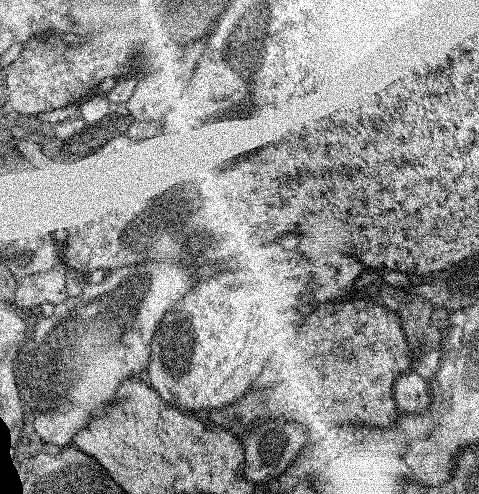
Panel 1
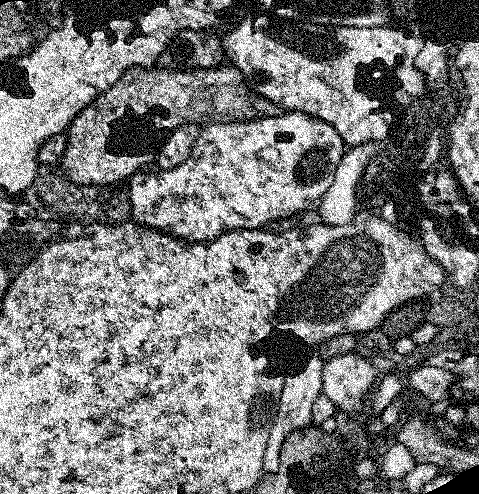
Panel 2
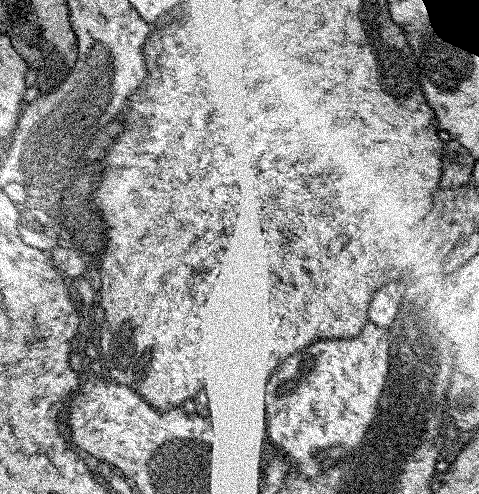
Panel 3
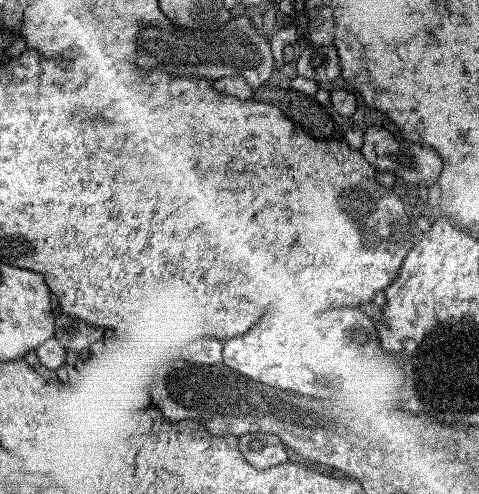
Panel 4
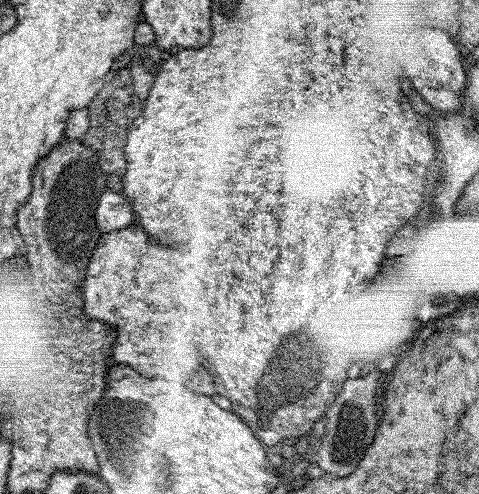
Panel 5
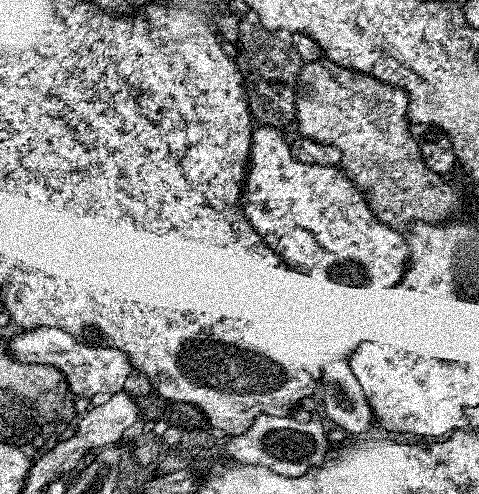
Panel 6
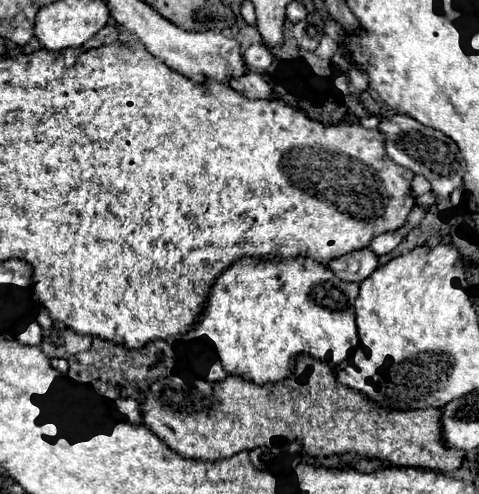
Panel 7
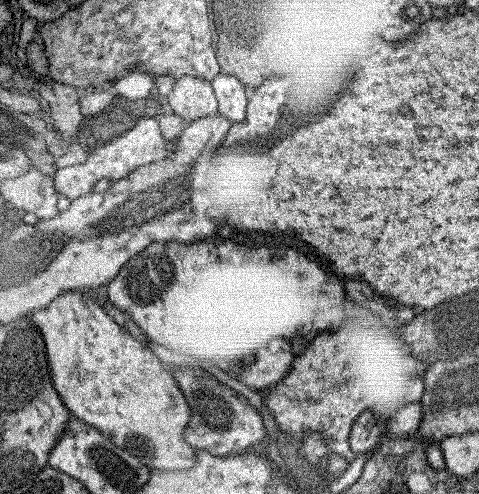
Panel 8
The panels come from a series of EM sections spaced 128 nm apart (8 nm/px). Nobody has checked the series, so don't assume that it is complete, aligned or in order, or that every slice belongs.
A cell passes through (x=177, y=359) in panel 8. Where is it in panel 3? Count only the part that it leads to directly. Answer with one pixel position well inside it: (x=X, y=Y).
(x=383, y=307)

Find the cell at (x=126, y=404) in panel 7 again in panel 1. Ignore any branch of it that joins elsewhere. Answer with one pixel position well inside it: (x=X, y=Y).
(x=413, y=395)

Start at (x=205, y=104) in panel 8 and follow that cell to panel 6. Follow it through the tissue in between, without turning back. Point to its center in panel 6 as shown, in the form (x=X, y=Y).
(x=108, y=422)

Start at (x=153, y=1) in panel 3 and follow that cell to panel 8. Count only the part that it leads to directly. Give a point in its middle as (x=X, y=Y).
(x=392, y=3)

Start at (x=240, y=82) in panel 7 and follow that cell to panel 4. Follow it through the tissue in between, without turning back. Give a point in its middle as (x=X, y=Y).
(x=237, y=87)

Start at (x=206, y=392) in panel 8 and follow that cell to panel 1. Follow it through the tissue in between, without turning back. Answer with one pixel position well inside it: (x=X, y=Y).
(x=269, y=451)

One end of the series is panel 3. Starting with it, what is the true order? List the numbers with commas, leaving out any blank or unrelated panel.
3, 4, 5, 7, 6, 2, 1, 8

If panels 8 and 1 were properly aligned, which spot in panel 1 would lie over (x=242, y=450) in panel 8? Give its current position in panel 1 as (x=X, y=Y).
(x=296, y=454)

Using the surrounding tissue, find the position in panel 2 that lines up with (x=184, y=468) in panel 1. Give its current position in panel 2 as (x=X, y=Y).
(x=304, y=72)

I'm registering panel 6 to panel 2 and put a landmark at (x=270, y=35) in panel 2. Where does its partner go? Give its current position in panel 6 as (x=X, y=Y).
(x=466, y=203)

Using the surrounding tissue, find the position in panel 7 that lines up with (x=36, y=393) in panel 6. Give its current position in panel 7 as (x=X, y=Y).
(x=201, y=4)

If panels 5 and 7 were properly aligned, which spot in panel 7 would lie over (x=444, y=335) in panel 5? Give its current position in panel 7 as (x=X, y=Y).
(x=341, y=44)

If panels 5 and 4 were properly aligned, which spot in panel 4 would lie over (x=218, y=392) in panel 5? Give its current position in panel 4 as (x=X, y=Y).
(x=372, y=282)

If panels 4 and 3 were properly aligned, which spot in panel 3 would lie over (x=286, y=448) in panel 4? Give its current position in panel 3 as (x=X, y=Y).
(x=448, y=422)

